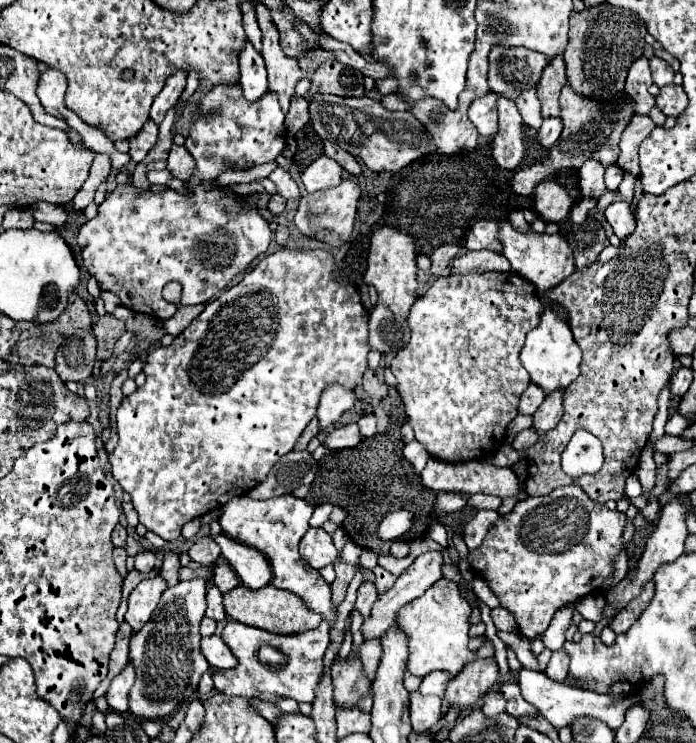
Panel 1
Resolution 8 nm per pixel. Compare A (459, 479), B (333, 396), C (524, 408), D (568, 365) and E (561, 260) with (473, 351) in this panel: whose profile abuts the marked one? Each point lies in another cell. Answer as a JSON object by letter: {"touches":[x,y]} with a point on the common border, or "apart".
{"A":{"touches":[457,462]},"B":"apart","C":{"touches":[519,398]},"D":{"touches":[524,343]},"E":{"touches":[526,279]}}

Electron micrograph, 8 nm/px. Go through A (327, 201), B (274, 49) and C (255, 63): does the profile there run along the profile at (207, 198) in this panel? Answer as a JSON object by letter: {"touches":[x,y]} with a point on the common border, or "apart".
{"A":"apart","B":{"touches":[278,101]},"C":{"touches":[245,97]}}

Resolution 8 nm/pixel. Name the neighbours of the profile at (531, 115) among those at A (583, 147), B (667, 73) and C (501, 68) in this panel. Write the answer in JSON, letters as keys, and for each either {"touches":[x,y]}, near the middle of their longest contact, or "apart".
{"A":"apart","B":"apart","C":{"touches":[524,91]}}

